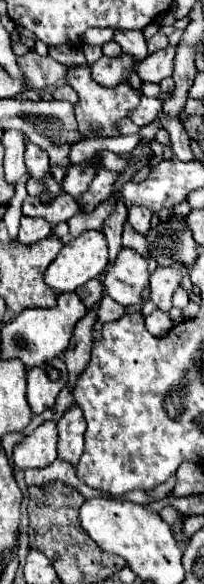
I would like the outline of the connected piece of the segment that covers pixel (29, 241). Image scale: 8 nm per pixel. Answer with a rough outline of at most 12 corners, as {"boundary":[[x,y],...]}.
{"boundary":[[21,217],[17,241],[33,245],[51,235],[41,217]]}

